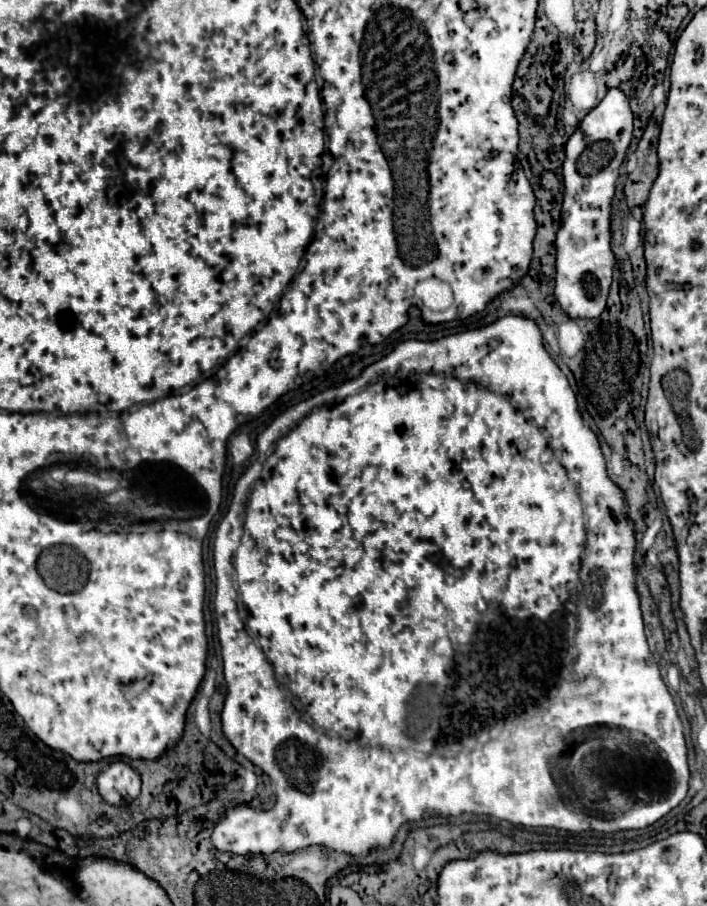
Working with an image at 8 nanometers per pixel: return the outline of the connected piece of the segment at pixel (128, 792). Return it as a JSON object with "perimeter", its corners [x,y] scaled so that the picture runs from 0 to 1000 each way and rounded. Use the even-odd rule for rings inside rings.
{"perimeter":[[[163,841],[137,859],[143,881],[157,890],[185,887],[199,872],[197,854],[177,841]]]}

